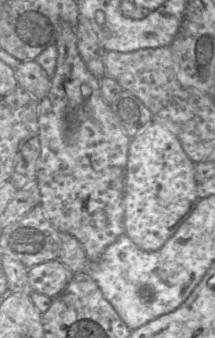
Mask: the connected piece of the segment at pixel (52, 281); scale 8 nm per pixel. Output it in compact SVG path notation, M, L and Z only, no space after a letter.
M51 260L28 268L28 279L33 292L54 298L73 278L74 273L59 260Z

